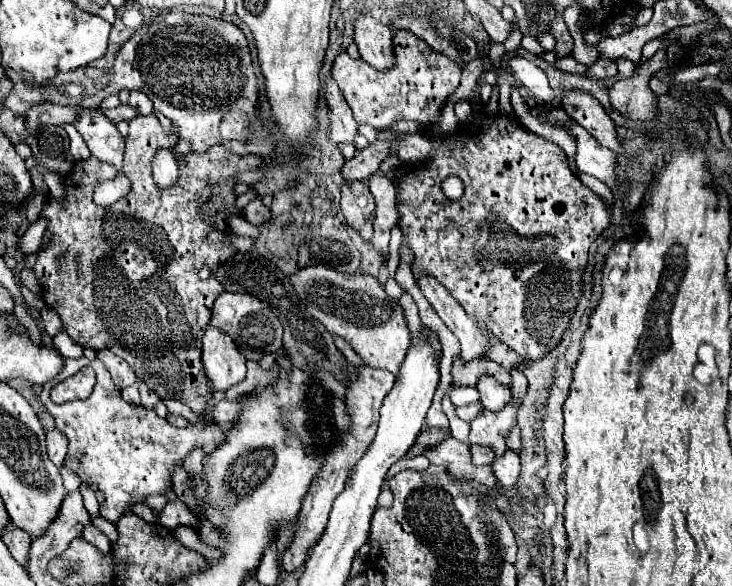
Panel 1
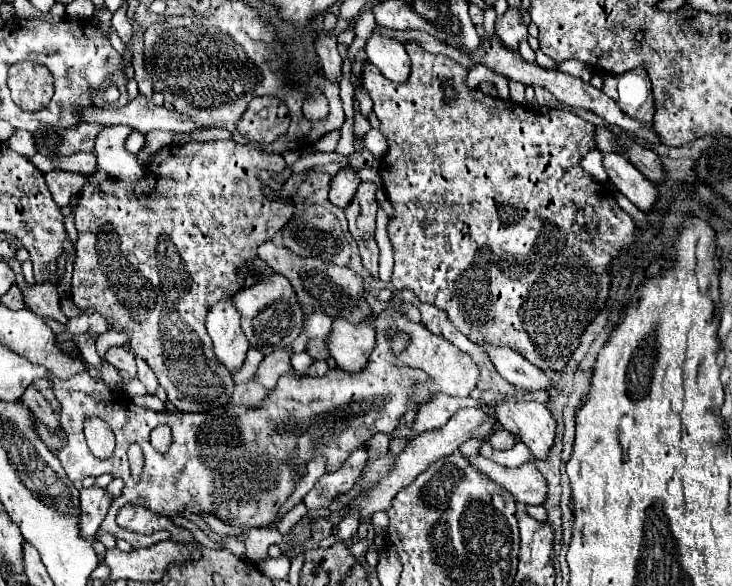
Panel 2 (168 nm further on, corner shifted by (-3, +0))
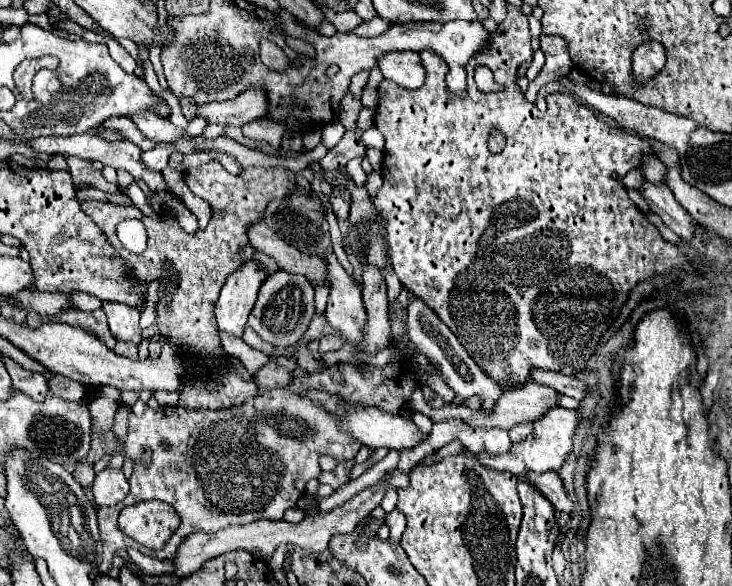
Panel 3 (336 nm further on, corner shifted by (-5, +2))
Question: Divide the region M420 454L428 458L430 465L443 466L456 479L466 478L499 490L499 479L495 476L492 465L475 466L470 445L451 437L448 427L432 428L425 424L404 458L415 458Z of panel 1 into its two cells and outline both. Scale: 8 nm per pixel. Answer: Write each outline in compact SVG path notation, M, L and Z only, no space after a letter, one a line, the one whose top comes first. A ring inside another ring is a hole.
M424 425L421 432L416 438L414 446L411 447L409 453L404 458L415 458L420 454L424 454L424 451L429 450L437 444L443 442L444 439L451 437L451 430L448 427L428 427Z
M449 437L424 451L424 455L430 465L443 466L456 479L466 478L487 488L499 490L499 479L495 476L492 465L475 466L472 463L470 445L465 442Z

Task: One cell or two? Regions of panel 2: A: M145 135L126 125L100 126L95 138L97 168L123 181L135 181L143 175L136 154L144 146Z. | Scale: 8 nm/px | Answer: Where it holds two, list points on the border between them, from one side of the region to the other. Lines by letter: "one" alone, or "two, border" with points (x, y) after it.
A: two, border (133, 129), (125, 139), (124, 144), (127, 149), (135, 154)

